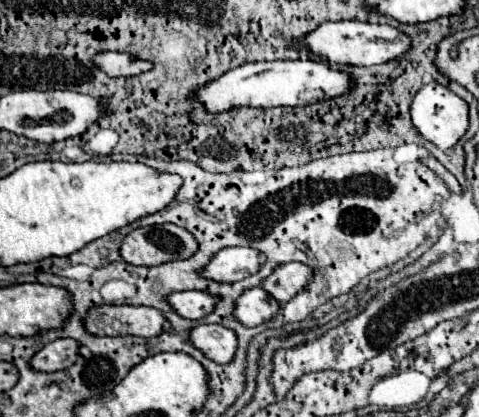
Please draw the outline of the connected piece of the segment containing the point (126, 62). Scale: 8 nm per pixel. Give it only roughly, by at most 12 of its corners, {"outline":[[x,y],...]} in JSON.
{"outline":[[122,52],[94,56],[108,76],[136,76],[152,68]]}

